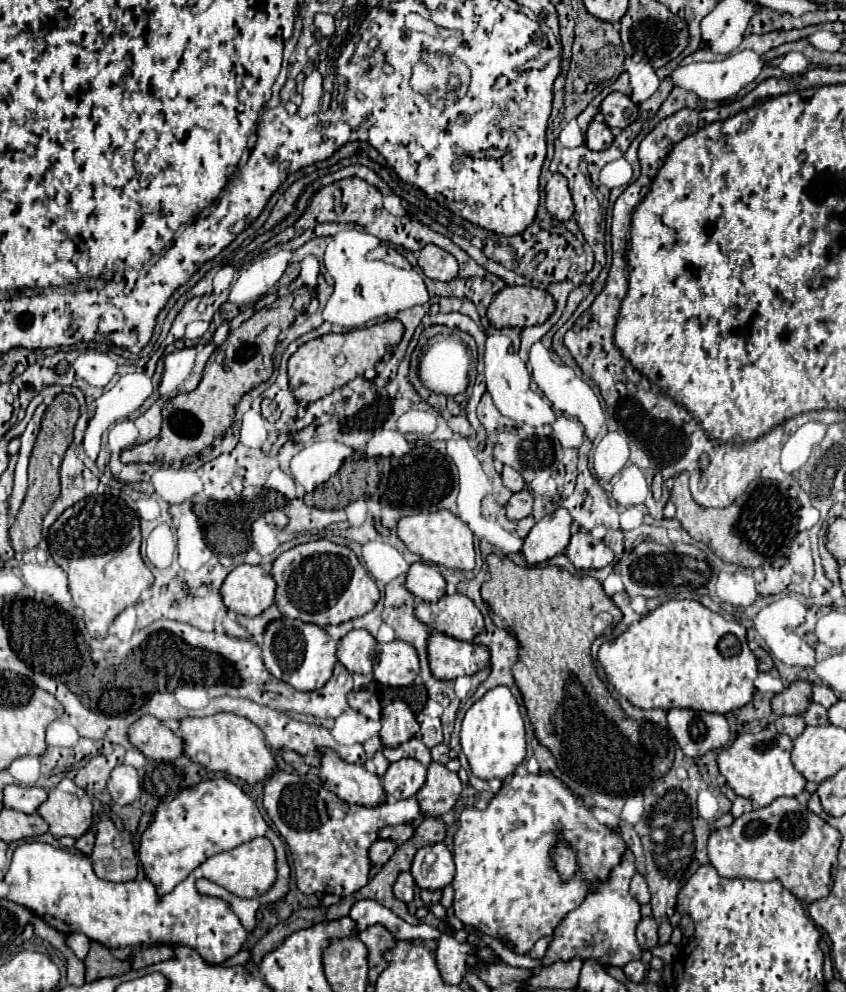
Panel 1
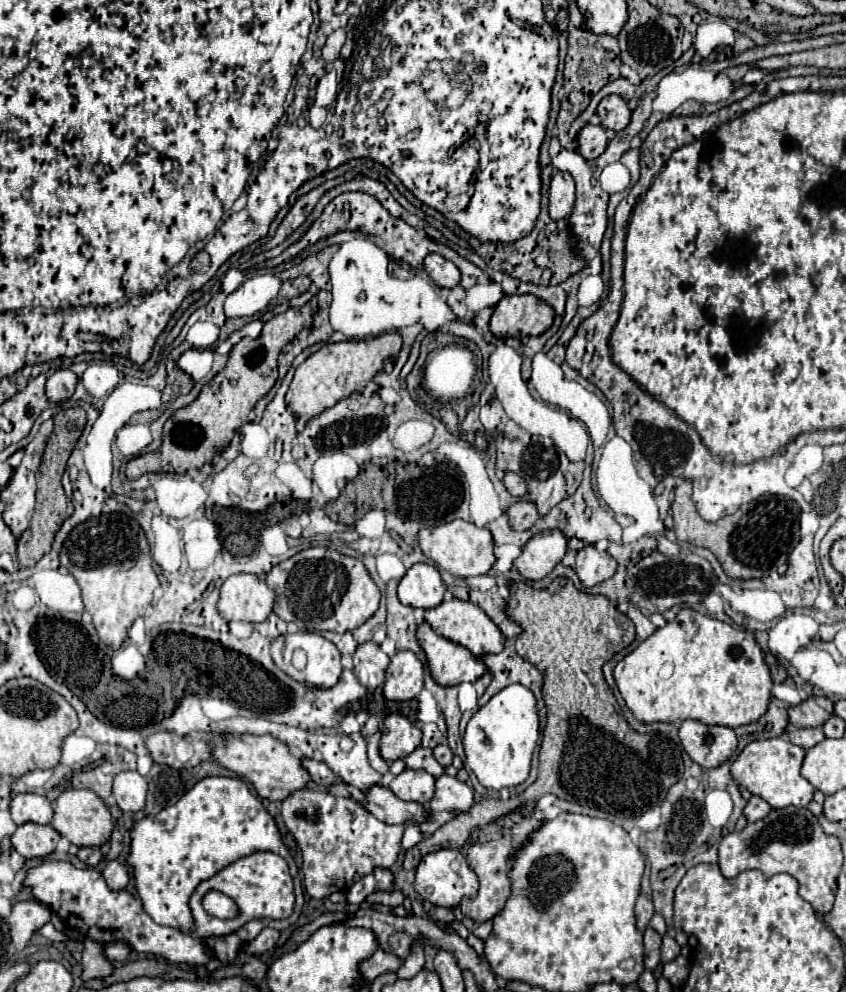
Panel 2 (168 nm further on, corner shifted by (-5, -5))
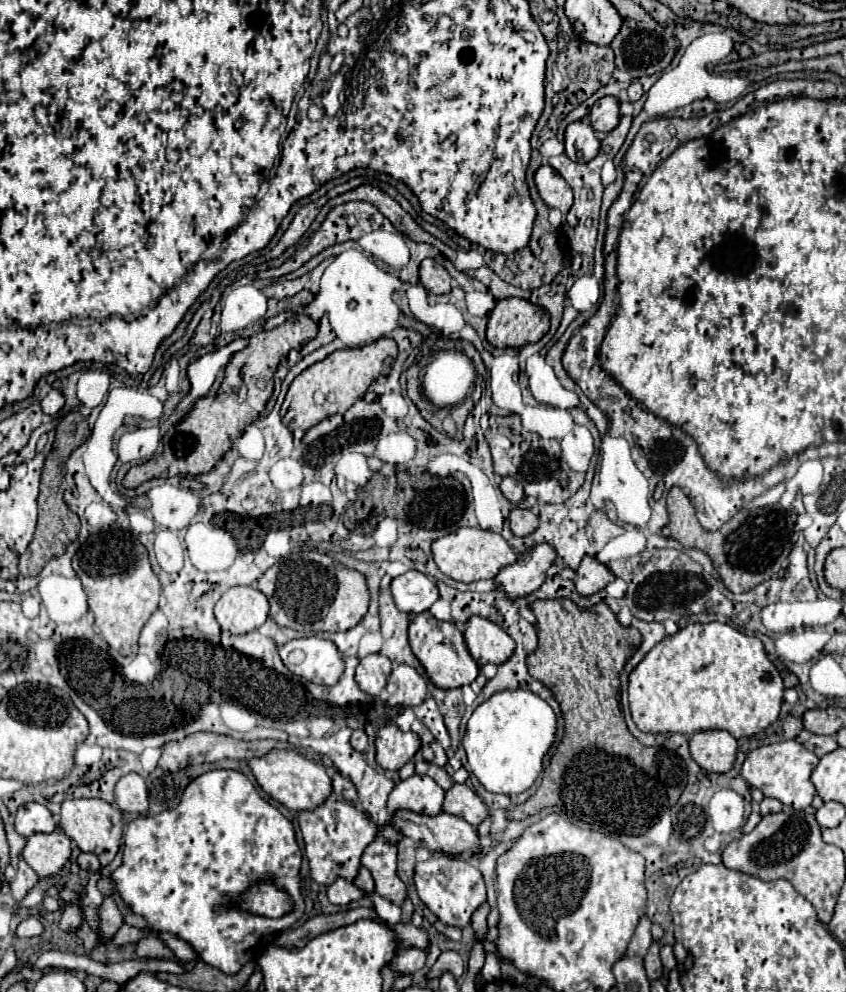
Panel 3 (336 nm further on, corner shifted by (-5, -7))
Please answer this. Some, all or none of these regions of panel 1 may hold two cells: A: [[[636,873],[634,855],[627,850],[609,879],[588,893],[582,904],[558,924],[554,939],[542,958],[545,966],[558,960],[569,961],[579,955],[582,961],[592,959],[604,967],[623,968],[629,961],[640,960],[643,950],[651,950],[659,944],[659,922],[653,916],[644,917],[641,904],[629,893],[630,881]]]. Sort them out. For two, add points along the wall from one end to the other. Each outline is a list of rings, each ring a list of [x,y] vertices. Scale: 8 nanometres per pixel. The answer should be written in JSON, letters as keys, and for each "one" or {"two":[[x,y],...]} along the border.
{"A":{"two":[[643,916],[637,922],[634,931],[637,944],[643,949]]}}

